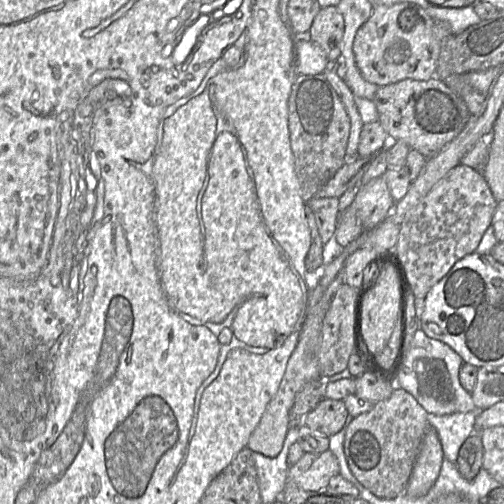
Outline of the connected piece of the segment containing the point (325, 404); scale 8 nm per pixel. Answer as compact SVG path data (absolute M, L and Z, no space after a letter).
M324 398L307 413L303 423L330 437L343 428L348 415L344 400Z

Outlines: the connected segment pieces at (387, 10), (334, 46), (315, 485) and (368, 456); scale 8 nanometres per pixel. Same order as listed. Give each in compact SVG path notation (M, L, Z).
M375 3L370 18L357 31L353 53L362 77L381 87L404 79L429 80L435 77L440 45L433 34L433 19L419 5Z
M327 6L320 8L318 14L313 20L313 23L307 33L307 36L298 36L298 37L307 37L309 38L310 41L319 45L325 52L328 60L331 62L335 61L342 54L344 30L345 30L345 23L342 14L338 11L336 6Z
M330 449L322 453L305 452L288 469L288 478L308 491L327 489L331 478L338 474L339 463Z
M396 387L388 399L376 402L369 412L355 417L348 426L344 452L349 468L358 481L375 496L391 499L404 493L428 427L427 416L428 412L412 394Z

